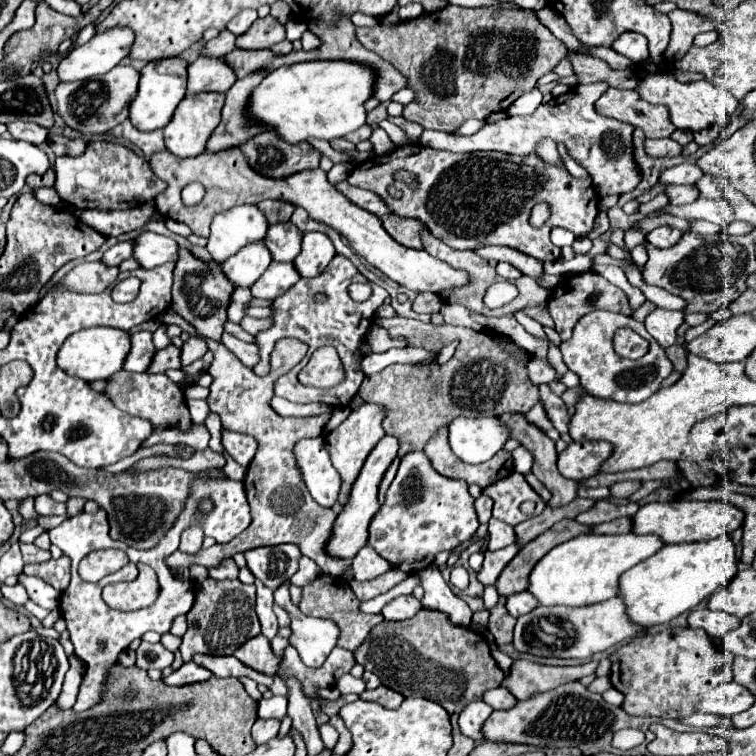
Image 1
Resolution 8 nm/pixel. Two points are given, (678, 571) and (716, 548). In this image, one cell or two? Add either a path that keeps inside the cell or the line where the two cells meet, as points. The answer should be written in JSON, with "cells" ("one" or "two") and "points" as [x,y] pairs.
{"cells":"one","points":[[678,564]]}

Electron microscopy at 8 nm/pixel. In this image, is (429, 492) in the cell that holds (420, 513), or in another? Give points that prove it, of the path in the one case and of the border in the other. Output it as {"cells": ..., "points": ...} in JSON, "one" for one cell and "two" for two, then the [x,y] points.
{"cells":"one","points":[[427,504]]}

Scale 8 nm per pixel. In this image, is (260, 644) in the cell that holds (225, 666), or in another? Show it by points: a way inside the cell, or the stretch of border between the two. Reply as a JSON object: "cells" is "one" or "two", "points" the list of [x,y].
{"cells":"two","points":[[233,656],[239,659],[241,663],[247,665],[247,667],[251,667],[251,669],[255,669],[255,671],[273,678]]}

